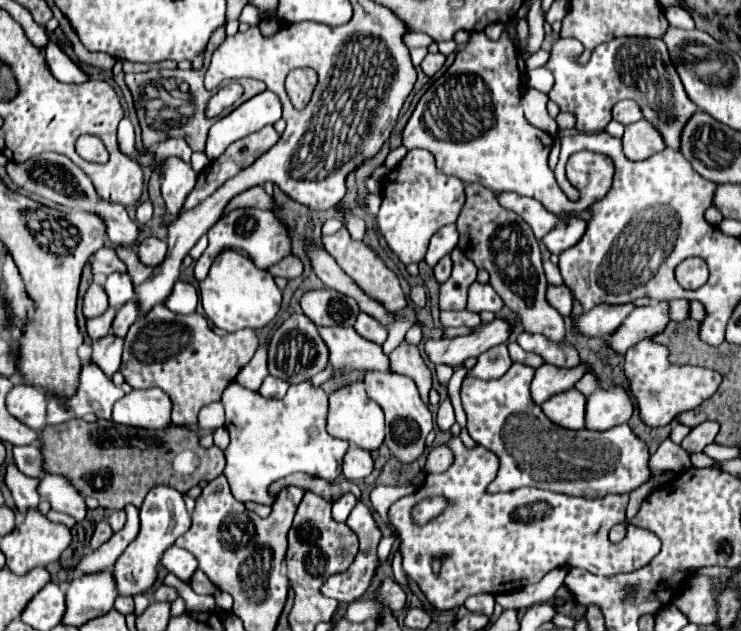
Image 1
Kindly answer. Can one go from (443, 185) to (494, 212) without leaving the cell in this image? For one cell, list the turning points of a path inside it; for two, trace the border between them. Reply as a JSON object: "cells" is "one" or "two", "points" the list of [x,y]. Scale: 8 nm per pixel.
{"cells":"two","points":[[456,224],[456,221],[459,219],[459,214],[461,213],[461,210],[463,209],[463,206],[466,202],[466,185]]}

